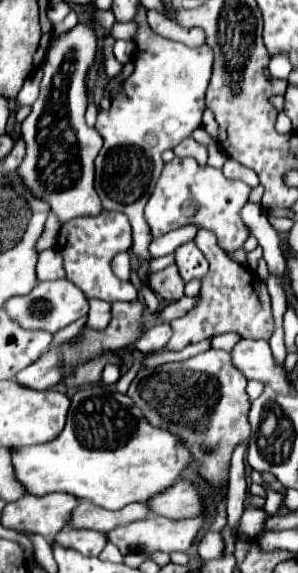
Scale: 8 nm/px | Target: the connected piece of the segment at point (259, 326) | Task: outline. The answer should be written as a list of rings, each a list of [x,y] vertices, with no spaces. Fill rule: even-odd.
[[[199,231],[195,237],[197,247],[209,261],[209,273],[201,281],[199,305],[187,313],[185,317],[173,319],[171,329],[173,337],[167,343],[169,351],[181,351],[189,343],[199,343],[211,335],[221,335],[227,331],[235,331],[245,339],[267,339],[273,333],[273,315],[271,315],[271,299],[267,287],[257,279],[255,273],[249,273],[239,261],[231,259],[219,245],[213,233]]]

